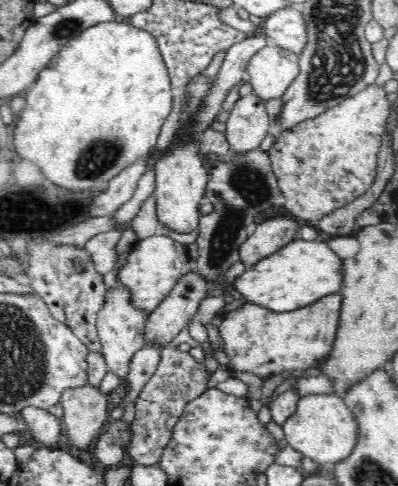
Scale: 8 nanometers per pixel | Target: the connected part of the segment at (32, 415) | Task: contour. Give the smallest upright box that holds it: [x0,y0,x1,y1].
[21,406,61,449]

